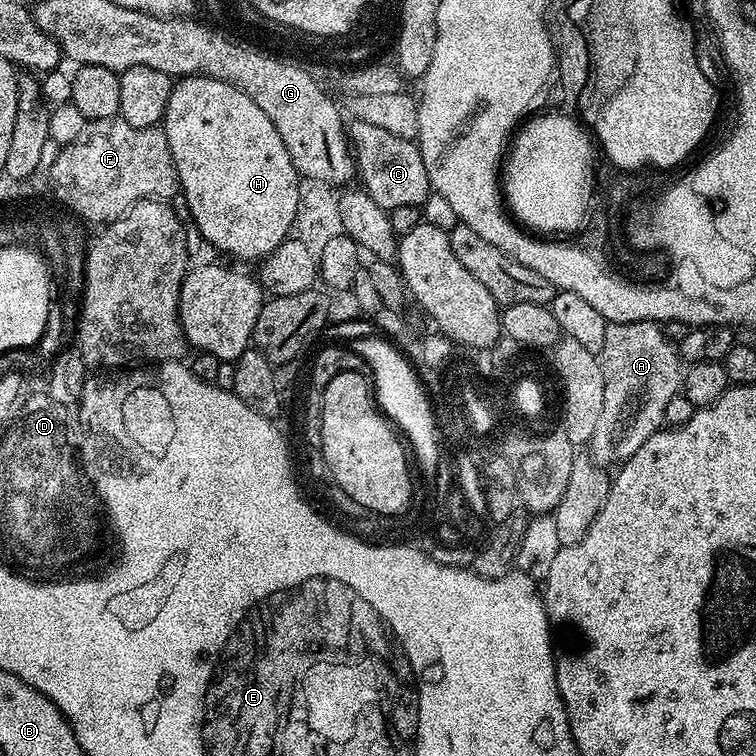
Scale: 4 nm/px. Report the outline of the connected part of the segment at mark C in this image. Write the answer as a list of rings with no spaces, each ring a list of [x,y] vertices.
[[[353,119],[346,128],[348,144],[354,153],[359,183],[364,191],[378,202],[378,206],[389,210],[398,206],[422,206],[431,194],[430,174],[426,174],[426,162],[422,162],[420,146],[415,140],[398,138],[382,126]]]

